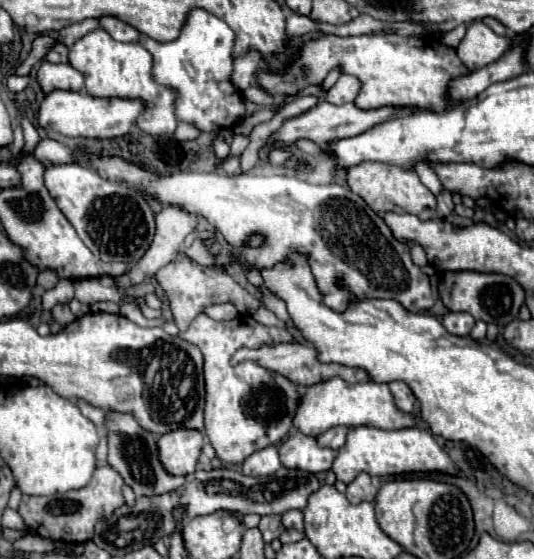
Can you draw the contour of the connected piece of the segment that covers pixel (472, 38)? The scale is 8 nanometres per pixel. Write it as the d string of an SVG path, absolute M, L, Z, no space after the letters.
M473 21L457 47L457 57L467 69L481 69L501 59L513 45L511 35L497 35L485 23Z

